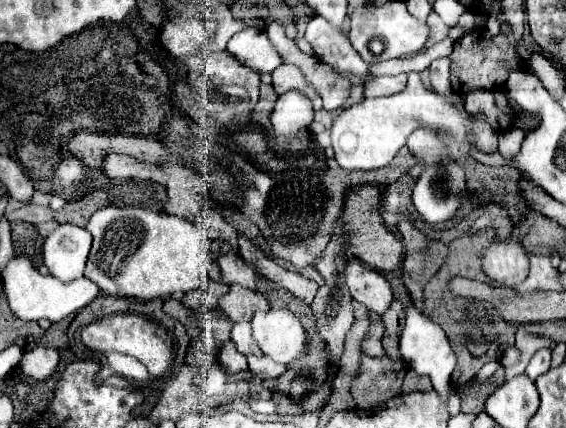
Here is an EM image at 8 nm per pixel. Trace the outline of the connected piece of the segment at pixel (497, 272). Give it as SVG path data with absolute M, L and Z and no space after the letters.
M493 239L485 251L483 269L493 281L501 283L501 287L515 289L529 273L529 253L519 241Z

